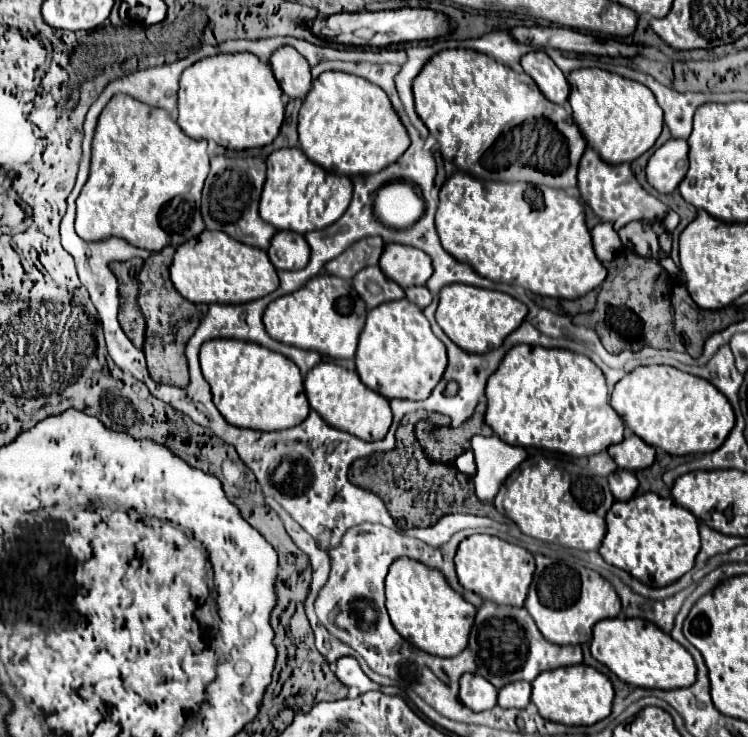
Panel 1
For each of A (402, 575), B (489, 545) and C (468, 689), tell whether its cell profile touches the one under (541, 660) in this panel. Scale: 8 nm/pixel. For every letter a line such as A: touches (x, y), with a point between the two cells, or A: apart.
A: touches (471, 627)
B: touches (503, 604)
C: touches (486, 679)

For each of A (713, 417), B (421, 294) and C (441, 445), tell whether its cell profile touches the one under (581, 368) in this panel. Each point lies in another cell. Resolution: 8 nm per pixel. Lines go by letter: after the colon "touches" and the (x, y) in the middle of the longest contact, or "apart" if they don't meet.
A: touches (616, 410)
B: apart
C: touches (484, 418)

